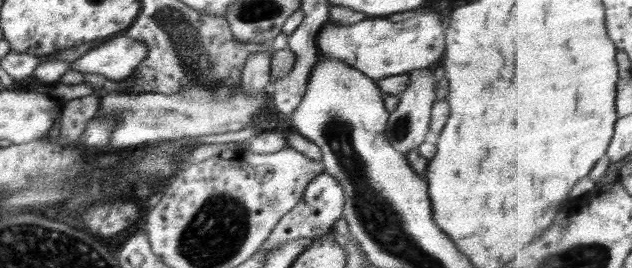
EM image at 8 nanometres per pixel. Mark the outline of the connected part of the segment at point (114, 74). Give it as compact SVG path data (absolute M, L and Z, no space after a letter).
M124 33L102 40L71 64L71 69L84 73L101 74L113 82L131 77L147 56L147 45Z

